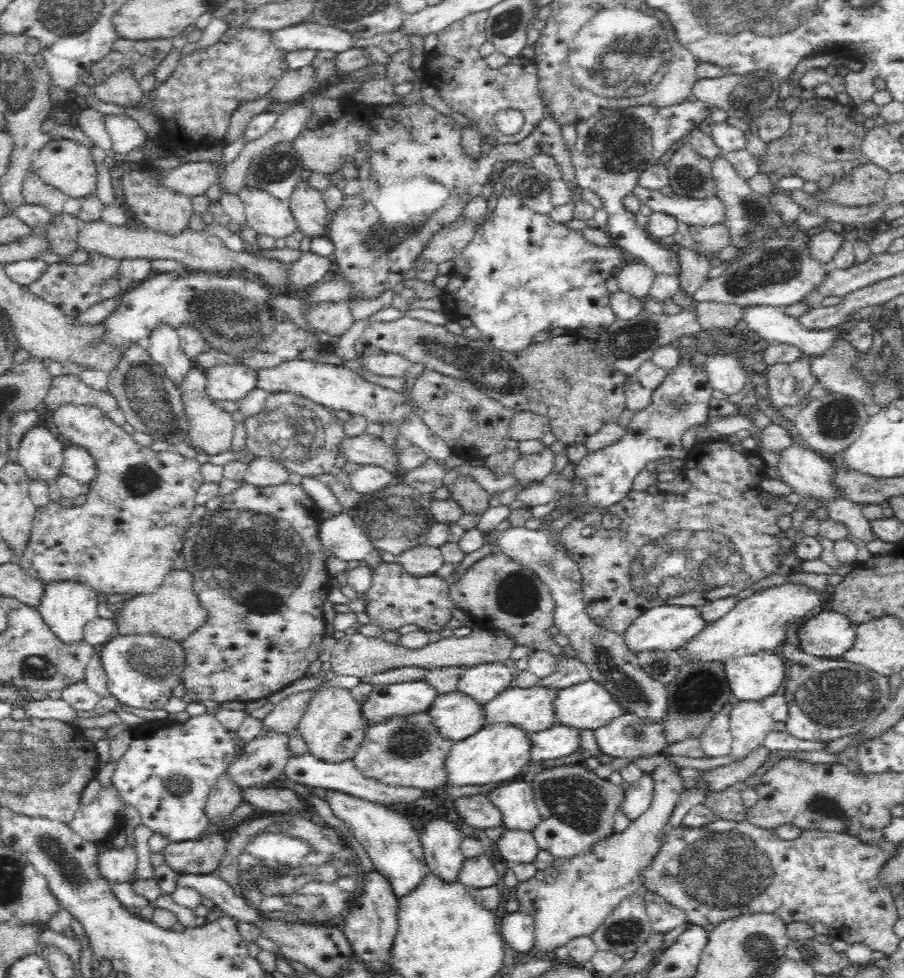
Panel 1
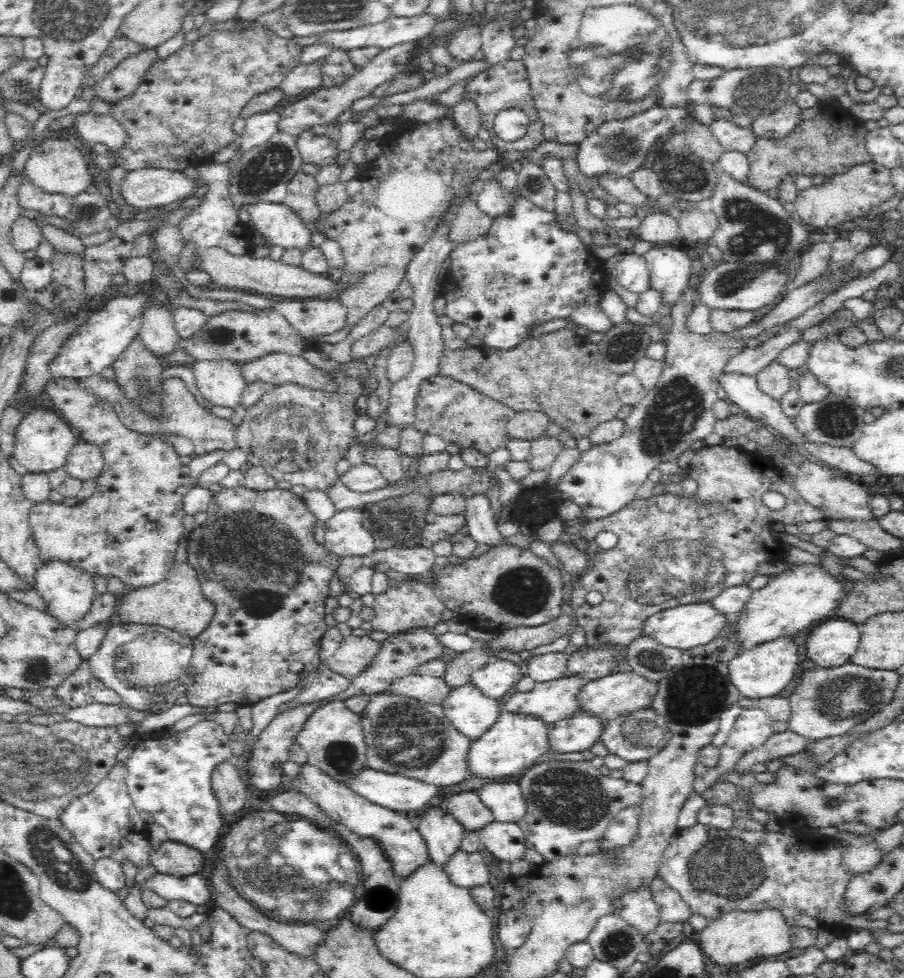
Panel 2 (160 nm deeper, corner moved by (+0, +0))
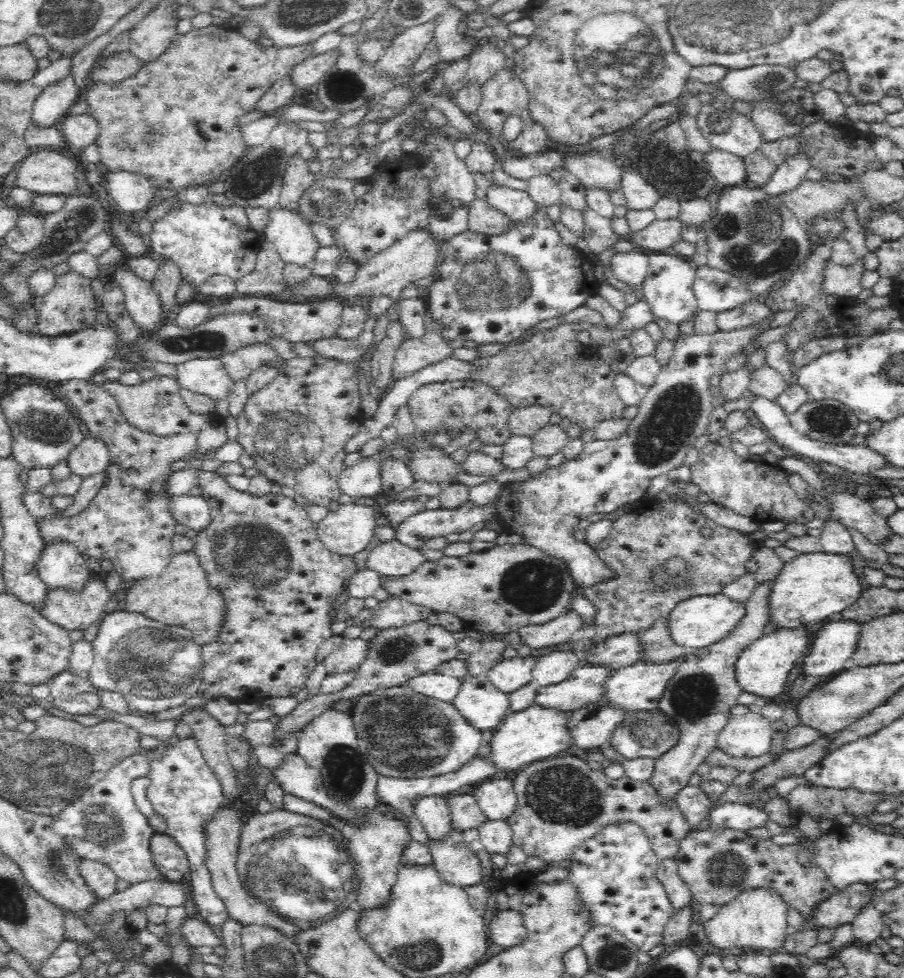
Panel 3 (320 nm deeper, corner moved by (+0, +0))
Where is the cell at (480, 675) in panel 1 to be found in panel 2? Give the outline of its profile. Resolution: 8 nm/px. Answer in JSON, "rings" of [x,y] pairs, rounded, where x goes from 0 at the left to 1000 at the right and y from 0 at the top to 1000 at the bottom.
{"rings":[[[551,672],[538,679],[533,684],[520,689],[521,701],[529,702],[539,714],[553,716],[565,709],[567,701],[581,688],[579,681]]]}

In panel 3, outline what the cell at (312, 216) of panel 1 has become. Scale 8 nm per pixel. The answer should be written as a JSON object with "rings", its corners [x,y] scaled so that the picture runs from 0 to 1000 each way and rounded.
{"rings":[[[327,156],[316,168],[312,186],[308,211],[327,217],[330,204],[350,186],[350,182],[341,173],[341,167]]]}

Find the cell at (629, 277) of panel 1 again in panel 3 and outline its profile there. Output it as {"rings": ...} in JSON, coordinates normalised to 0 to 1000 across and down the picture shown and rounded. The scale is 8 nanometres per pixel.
{"rings":[[[707,255],[692,260],[679,260],[673,278],[683,286],[699,292],[704,299],[710,297],[710,288],[716,282],[719,264],[715,260],[709,260]]]}

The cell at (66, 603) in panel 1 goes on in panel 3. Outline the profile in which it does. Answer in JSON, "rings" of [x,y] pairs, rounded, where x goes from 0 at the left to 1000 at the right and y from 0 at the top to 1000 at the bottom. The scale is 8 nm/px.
{"rings":[[[55,555],[50,556],[41,573],[41,582],[52,603],[69,600],[73,604],[87,604],[100,590],[94,575],[95,571],[77,555]]]}

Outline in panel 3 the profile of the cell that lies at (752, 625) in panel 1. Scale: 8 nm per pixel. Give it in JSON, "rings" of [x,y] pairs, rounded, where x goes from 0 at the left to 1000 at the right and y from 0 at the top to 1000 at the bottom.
{"rings":[[[912,564],[886,566],[868,576],[853,595],[852,606],[847,611],[847,645],[879,643],[907,636],[919,628],[939,622],[951,611],[956,601],[957,596],[945,567]]]}

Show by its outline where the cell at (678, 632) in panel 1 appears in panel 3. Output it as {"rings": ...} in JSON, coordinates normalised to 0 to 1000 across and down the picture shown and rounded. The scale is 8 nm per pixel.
{"rings":[[[795,605],[793,608],[767,609],[765,611],[754,613],[746,624],[737,631],[739,635],[739,647],[743,654],[756,661],[760,665],[769,663],[781,663],[800,651],[805,650],[812,640],[821,634],[824,617],[816,617],[808,613],[808,610]]]}

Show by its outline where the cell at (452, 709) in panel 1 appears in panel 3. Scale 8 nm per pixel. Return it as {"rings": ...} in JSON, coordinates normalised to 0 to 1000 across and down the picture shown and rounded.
{"rings":[[[538,688],[513,691],[507,710],[499,718],[520,743],[532,749],[550,744],[564,722],[562,711],[544,701]]]}

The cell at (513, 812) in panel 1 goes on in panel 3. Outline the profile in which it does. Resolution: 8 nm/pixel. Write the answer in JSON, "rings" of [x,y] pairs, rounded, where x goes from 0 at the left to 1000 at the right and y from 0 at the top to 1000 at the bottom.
{"rings":[[[560,796],[531,800],[531,804],[527,804],[522,814],[540,839],[559,839],[572,826],[566,800]]]}

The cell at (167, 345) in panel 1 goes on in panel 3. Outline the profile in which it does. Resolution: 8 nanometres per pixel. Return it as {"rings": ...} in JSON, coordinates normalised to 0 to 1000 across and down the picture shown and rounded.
{"rings":[[[136,269],[133,276],[126,278],[126,286],[137,300],[137,310],[144,324],[156,337],[170,340],[183,331],[179,324],[179,310],[166,287],[159,287],[145,278]]]}

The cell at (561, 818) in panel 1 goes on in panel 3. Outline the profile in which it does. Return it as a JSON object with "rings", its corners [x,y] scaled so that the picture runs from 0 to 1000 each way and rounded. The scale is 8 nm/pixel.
{"rings":[[[633,773],[611,777],[597,777],[582,782],[582,785],[566,800],[571,812],[572,826],[559,839],[566,848],[566,861],[575,866],[584,876],[593,875],[605,883],[629,878],[637,867],[660,854],[668,845],[684,843],[686,839],[700,839],[708,844],[718,856],[719,865],[730,881],[746,877],[750,871],[751,860],[763,851],[763,844],[754,833],[748,819],[735,823],[726,814],[725,807],[716,800],[698,798],[694,793],[676,798],[666,787],[655,787],[648,778]]]}

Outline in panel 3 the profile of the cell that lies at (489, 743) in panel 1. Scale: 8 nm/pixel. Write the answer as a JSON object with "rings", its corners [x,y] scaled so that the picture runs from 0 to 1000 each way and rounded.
{"rings":[[[587,722],[577,728],[562,728],[554,740],[551,740],[551,748],[546,751],[542,773],[546,777],[548,784],[553,787],[571,787],[608,773],[615,773],[619,769],[634,763],[634,757],[627,746],[627,738],[631,728],[607,726],[597,722]]]}

